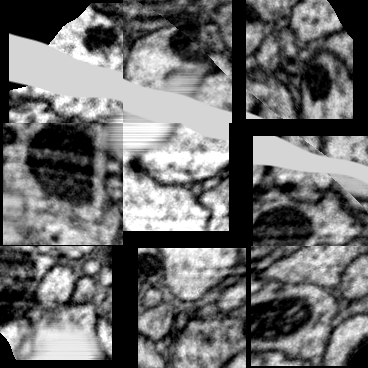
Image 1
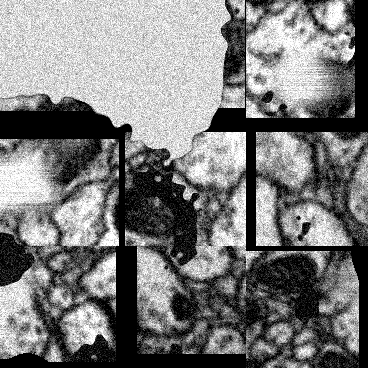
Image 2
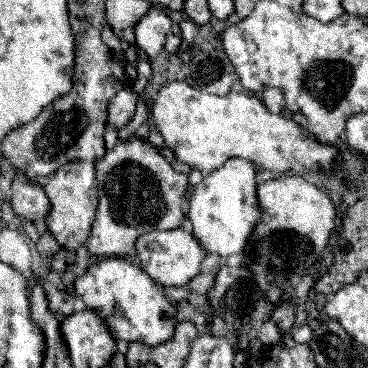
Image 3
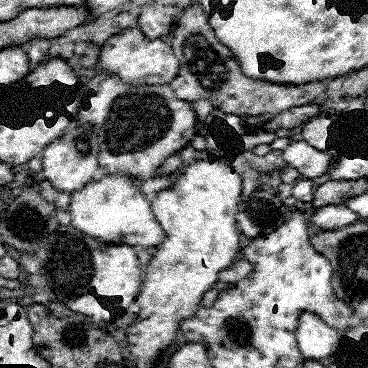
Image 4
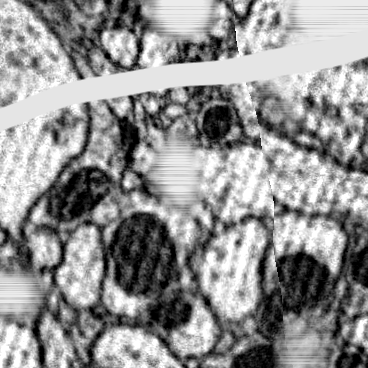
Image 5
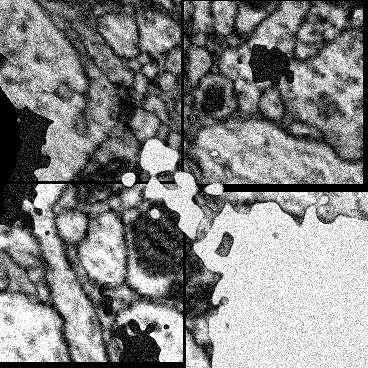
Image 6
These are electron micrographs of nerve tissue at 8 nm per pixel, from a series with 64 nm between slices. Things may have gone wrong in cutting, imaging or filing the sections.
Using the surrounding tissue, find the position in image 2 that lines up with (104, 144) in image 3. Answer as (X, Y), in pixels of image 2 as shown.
(113, 169)

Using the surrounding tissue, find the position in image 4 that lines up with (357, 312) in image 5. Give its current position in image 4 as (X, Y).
(33, 321)

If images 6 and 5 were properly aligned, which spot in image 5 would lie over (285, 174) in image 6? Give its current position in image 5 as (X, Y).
(284, 176)

